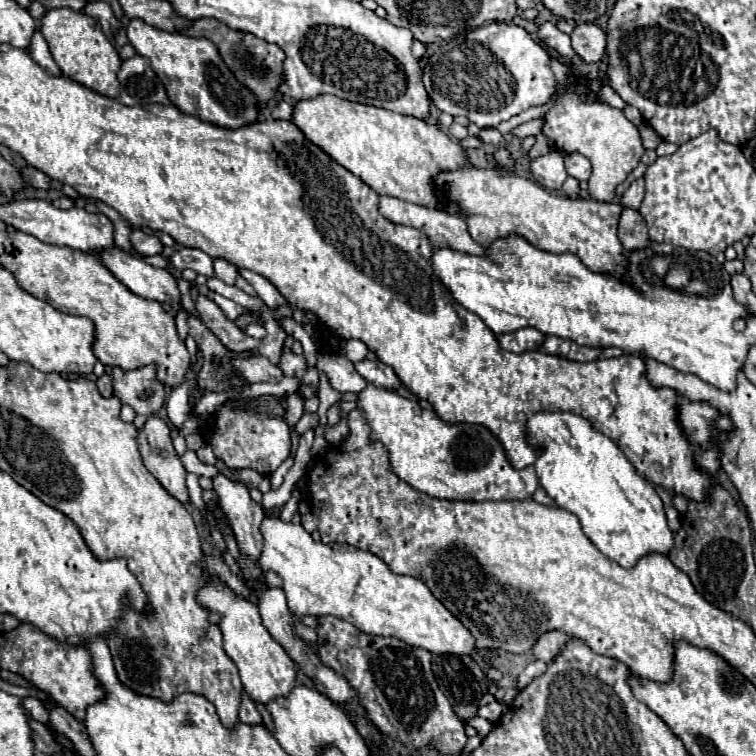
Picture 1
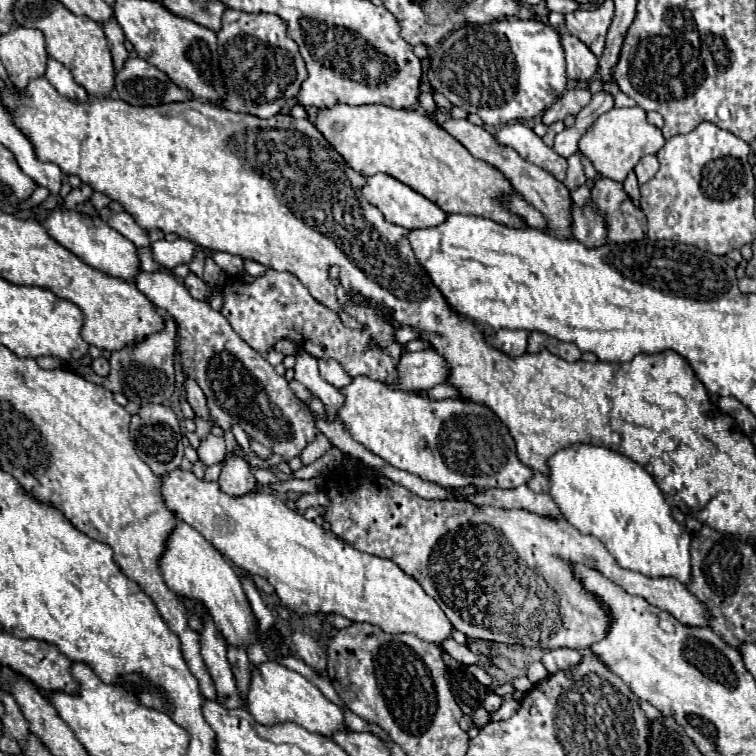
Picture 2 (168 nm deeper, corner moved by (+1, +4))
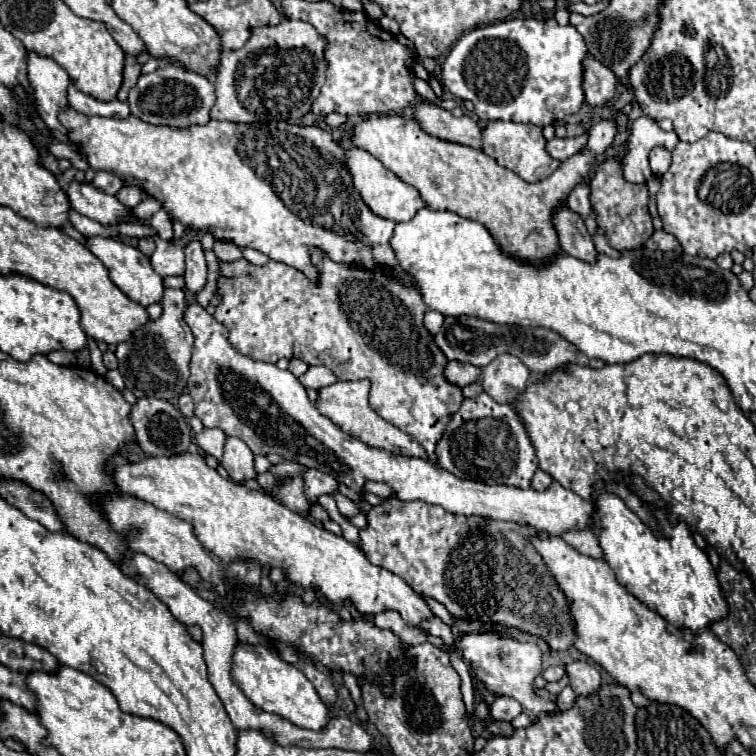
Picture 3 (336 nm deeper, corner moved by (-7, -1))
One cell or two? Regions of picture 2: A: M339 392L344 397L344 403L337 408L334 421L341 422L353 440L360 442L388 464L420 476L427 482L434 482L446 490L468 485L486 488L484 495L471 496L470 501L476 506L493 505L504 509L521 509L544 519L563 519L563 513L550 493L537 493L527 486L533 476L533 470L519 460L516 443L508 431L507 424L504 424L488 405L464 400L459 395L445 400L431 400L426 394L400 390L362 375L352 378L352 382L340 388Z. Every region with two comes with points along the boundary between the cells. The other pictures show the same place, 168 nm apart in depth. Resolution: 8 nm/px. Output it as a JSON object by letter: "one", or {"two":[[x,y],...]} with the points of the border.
{"A":{"two":[[526,484],[521,483],[513,488],[487,489]]}}

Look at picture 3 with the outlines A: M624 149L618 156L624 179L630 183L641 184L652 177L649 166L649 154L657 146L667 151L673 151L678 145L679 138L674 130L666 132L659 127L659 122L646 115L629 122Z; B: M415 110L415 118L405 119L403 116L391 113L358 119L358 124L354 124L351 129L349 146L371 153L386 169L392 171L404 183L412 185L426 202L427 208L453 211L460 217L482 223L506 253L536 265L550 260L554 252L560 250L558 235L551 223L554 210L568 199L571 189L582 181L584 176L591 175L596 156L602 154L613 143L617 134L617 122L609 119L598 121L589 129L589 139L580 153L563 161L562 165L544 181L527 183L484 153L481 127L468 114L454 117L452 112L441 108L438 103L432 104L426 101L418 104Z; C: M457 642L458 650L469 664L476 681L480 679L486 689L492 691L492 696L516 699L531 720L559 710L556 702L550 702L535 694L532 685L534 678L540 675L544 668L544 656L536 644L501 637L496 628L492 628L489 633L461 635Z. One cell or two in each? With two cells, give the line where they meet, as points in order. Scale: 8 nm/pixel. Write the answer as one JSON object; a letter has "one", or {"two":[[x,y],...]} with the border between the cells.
{"A":"one","B":{"two":[[415,117],[419,126],[425,132],[438,136],[441,139],[481,149]]},"C":"one"}

